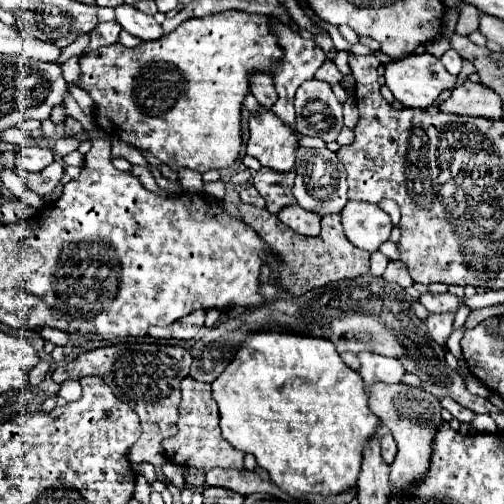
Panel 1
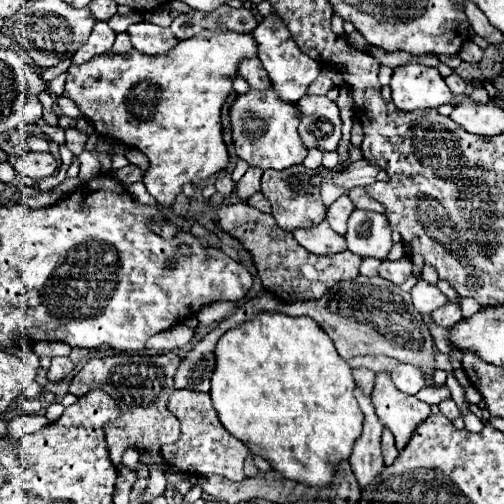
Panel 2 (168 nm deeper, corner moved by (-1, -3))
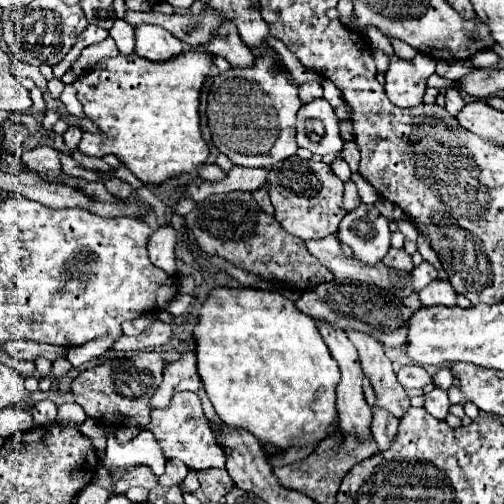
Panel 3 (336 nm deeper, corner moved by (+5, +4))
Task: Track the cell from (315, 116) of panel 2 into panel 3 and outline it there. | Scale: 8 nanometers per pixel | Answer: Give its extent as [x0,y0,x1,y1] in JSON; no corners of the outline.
[296,97,342,155]

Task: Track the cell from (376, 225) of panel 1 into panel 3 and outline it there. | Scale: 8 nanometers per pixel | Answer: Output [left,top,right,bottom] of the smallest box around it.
[338,203,390,265]

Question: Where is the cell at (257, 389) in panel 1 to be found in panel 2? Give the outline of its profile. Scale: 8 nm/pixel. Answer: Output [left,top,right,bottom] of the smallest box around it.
[210,312,362,488]

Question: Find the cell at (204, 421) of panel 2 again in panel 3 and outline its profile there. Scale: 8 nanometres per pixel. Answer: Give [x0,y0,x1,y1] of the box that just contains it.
[148,391,226,471]

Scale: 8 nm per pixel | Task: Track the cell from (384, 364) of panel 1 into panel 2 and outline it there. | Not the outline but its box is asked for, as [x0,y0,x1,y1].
[390,364,426,394]

